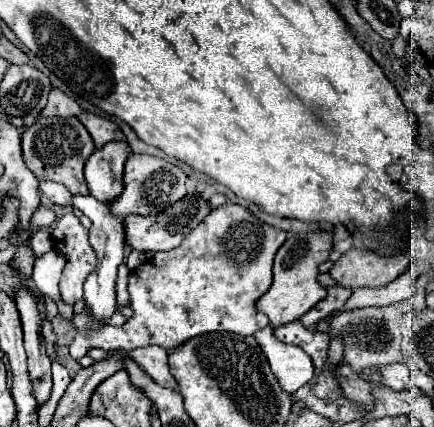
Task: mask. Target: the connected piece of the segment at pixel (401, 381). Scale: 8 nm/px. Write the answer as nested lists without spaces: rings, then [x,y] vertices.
[[[390,364],[380,368],[382,374],[382,384],[390,386],[392,390],[406,390],[410,388],[410,378],[408,378],[408,368],[404,364]]]

